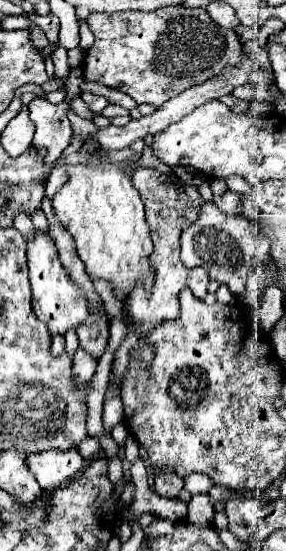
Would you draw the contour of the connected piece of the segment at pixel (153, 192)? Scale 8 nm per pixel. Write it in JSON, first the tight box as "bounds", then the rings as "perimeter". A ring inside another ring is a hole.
{"bounds":[126,168,210,366],"perimeter":[[[136,168],[132,174],[132,180],[134,180],[134,186],[138,188],[142,202],[146,206],[146,218],[148,218],[150,234],[152,234],[152,242],[154,242],[154,250],[150,254],[150,262],[154,266],[154,282],[152,282],[150,290],[146,290],[144,286],[136,286],[126,300],[128,316],[132,320],[134,332],[138,334],[138,342],[130,348],[130,356],[134,360],[142,362],[142,366],[148,366],[154,358],[154,350],[146,342],[146,338],[148,338],[150,330],[154,330],[158,324],[178,318],[178,314],[180,314],[178,294],[180,294],[180,290],[190,286],[190,276],[192,276],[194,296],[204,298],[208,292],[208,282],[210,282],[208,272],[204,268],[194,268],[190,274],[190,268],[186,268],[180,260],[180,234],[186,226],[190,226],[190,222],[194,222],[204,200],[200,198],[196,186],[186,186],[186,182],[182,182],[174,174],[166,176],[152,168]]]}

